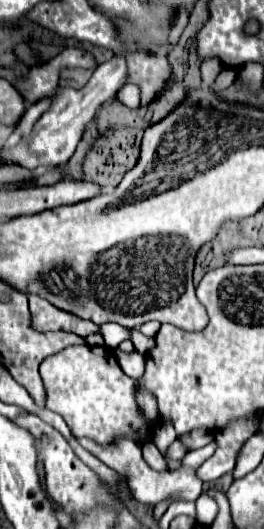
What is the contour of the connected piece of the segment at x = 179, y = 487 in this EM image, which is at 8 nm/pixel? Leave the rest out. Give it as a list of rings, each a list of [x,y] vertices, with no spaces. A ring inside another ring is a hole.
[[[80,438],[78,444],[88,450],[90,454],[94,454],[100,462],[104,462],[106,466],[110,466],[112,470],[120,472],[122,476],[128,478],[128,486],[139,502],[145,504],[156,505],[158,502],[164,502],[164,500],[170,500],[170,502],[178,502],[178,500],[196,500],[200,494],[202,494],[202,482],[196,480],[196,472],[192,472],[192,468],[198,468],[204,460],[208,460],[214,452],[216,452],[216,442],[212,440],[208,446],[204,448],[198,448],[198,450],[192,450],[188,452],[188,456],[184,456],[182,464],[184,468],[180,468],[180,472],[158,472],[158,470],[152,470],[146,460],[142,458],[142,450],[140,450],[140,444],[132,442],[132,440],[120,440],[120,444],[116,444],[116,448],[100,448],[98,444],[92,444],[92,440],[84,440]]]

